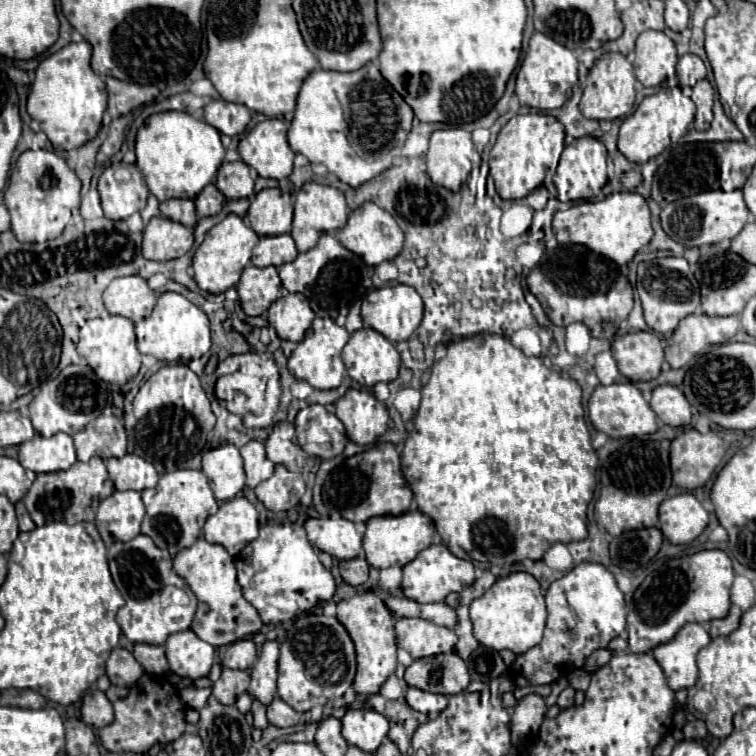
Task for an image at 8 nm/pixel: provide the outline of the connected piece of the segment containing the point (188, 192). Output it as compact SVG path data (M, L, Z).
M186 112L152 114L136 136L136 166L142 170L150 192L162 202L168 198L190 198L210 184L224 158L220 132Z

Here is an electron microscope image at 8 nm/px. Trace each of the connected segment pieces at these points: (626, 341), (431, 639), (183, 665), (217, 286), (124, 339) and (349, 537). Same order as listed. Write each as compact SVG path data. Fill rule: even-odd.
M636 332L632 344L630 334L616 336L612 340L612 354L618 362L618 370L630 382L646 382L658 378L664 362L662 342L650 332Z
M404 618L396 622L396 638L398 638L398 644L414 660L452 652L458 642L458 636L454 634L454 630L422 618Z
M192 630L168 636L164 648L170 672L190 680L208 676L214 662L214 646L200 640Z
M228 214L222 222L218 222L216 226L210 228L204 242L194 252L192 266L194 266L196 284L202 290L212 292L212 294L220 294L220 292L226 292L228 288L236 286L244 266L252 258L252 248L256 244L258 244L258 234L252 228L248 228L240 216Z
M104 316L88 320L80 328L80 342L78 342L78 354L86 358L88 366L96 372L96 376L110 384L126 384L132 380L140 370L142 354L138 352L135 323L130 322L124 316Z
M310 518L306 522L306 532L310 544L314 544L318 550L328 552L330 556L338 560L350 560L358 558L362 554L362 534L356 530L356 524L344 518Z

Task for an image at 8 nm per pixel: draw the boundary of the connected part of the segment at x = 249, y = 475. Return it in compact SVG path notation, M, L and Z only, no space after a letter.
M252 440L240 448L244 470L246 470L246 486L256 488L260 482L268 480L274 472L274 464L268 460L264 444L258 440Z

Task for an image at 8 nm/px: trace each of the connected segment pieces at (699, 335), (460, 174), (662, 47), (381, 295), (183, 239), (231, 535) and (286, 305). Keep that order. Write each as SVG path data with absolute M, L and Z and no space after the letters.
M690 314L682 318L672 338L666 342L666 362L672 368L682 368L710 346L724 344L734 337L741 342L741 323L740 314Z
M446 128L432 132L430 148L426 152L428 176L434 184L442 184L452 192L458 192L472 170L472 162L468 158L472 150L474 144L468 130Z
M642 32L636 40L634 54L634 72L644 86L658 86L668 78L674 80L678 54L674 42L664 32Z
M392 284L392 286L376 288L362 302L364 324L374 328L376 332L382 332L392 342L408 340L412 332L418 328L422 320L422 312L424 312L424 302L420 294L412 286L406 286L406 284Z
M152 218L144 228L142 256L146 260L172 260L184 256L194 244L190 228L168 218Z
M244 496L222 502L218 512L206 520L204 538L224 546L230 556L240 554L246 544L258 538L258 510Z
M288 294L276 300L268 310L268 322L274 324L278 336L282 340L300 342L304 332L310 328L314 320L314 312L302 294Z

